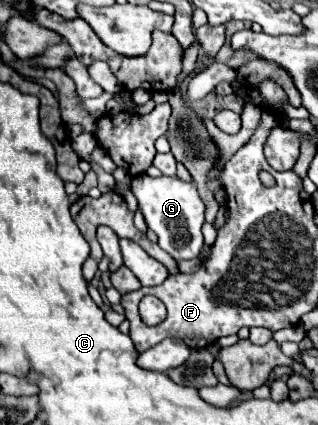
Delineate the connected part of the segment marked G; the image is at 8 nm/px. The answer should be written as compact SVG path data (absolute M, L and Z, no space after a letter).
M136 176L132 180L132 192L138 198L140 212L146 218L146 224L150 230L158 234L158 244L164 248L174 260L192 260L198 258L204 248L202 238L202 224L204 224L204 212L206 206L192 182L182 182L180 178L160 176Z

